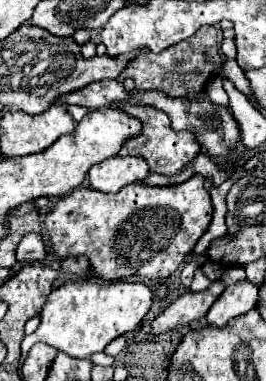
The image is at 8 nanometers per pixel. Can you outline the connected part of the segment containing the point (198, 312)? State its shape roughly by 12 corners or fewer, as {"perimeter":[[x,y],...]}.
{"perimeter":[[215,280],[185,292],[153,320],[153,334],[203,318],[223,294]]}

